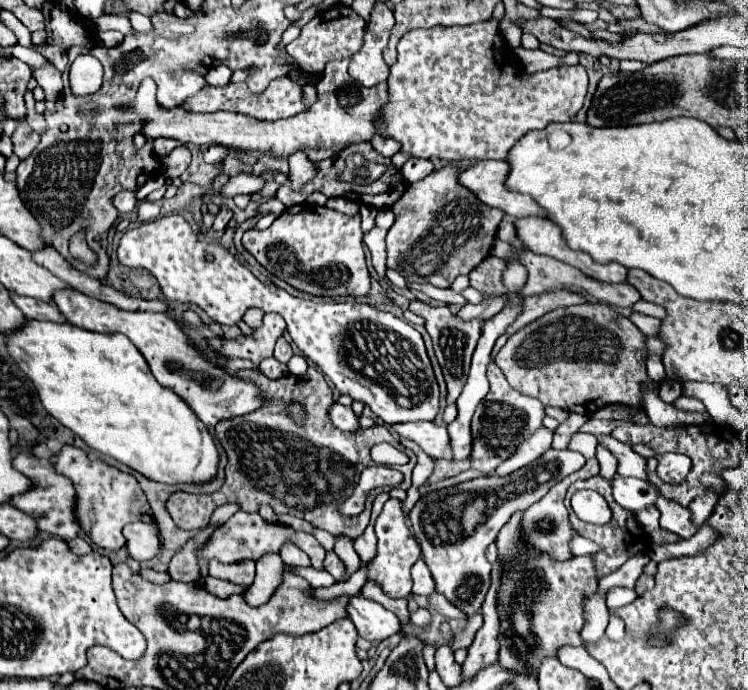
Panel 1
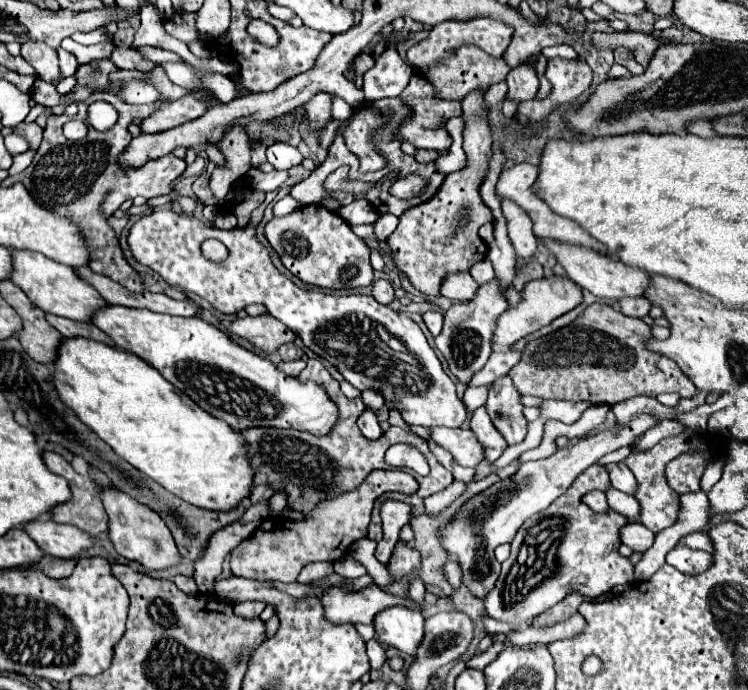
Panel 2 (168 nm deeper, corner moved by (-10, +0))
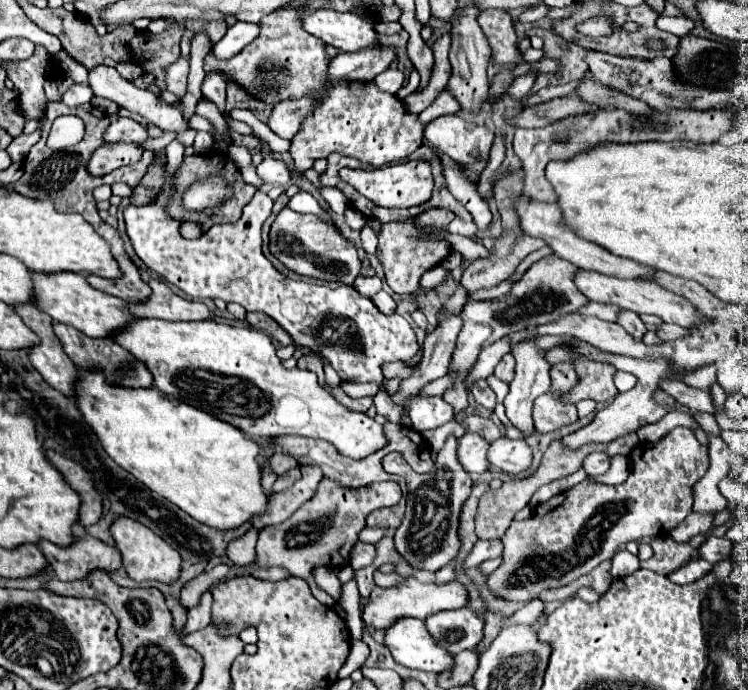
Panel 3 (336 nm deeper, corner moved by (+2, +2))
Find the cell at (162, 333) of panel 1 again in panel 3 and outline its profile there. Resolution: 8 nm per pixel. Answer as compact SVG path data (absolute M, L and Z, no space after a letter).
M132 319L128 325L124 325L120 331L116 331L116 335L112 335L112 339L122 345L124 349L128 349L136 359L140 359L148 371L152 373L154 377L154 387L160 389L162 393L166 395L174 395L176 399L200 409L200 411L206 411L210 415L214 415L216 419L224 421L224 423L230 423L234 427L238 427L246 437L278 437L278 435L300 435L300 437L316 437L316 439L324 439L328 443L332 443L342 455L346 457L352 457L352 459L362 459L374 451L378 451L380 447L384 447L386 439L384 439L384 433L382 433L382 425L378 425L374 419L370 419L366 413L354 413L354 411L348 411L344 405L340 405L332 395L330 391L326 391L324 387L318 385L318 379L316 379L316 373L312 371L300 371L300 369L284 369L278 355L276 355L276 349L272 345L272 339L262 333L262 331L256 331L256 329L238 329L238 327L232 327L232 325L224 325L224 323L216 323L216 321L164 321L164 319Z

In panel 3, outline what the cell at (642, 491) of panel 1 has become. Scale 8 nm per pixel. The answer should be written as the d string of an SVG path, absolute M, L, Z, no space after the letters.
M592 453L584 459L584 465L588 475L604 475L610 469L610 457L604 453Z

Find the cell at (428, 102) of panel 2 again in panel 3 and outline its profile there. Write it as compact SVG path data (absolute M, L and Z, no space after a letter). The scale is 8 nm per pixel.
M442 115L434 121L430 121L426 127L424 127L424 139L440 153L452 157L456 163L464 165L470 173L472 179L478 179L482 169L486 167L486 161L488 161L488 153L490 153L490 147L494 143L494 135L486 129L486 127L480 127L480 125L474 125L474 123L468 123L464 121L462 117L458 115Z

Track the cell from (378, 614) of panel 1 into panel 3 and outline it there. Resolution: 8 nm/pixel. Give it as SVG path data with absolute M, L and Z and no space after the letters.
M414 617L396 619L390 627L384 629L384 645L390 649L396 663L420 669L420 671L446 671L452 667L454 659L442 647L432 643L424 621Z

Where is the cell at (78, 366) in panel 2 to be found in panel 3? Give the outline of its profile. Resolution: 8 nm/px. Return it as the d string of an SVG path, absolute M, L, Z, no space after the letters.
M100 371L80 373L76 379L74 399L84 421L92 427L106 453L140 483L178 505L196 521L216 529L234 529L244 521L250 521L254 513L264 511L270 493L260 485L260 465L256 461L260 447L256 441L244 437L236 427L220 423L212 415L190 407L188 403L180 403L173 396L164 397L156 387L142 389L110 385Z

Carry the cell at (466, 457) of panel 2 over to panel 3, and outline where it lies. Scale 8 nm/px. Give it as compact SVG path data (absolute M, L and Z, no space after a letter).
M464 433L458 439L458 461L468 473L482 473L488 469L488 459L486 459L486 447L488 441L482 439L478 433Z

